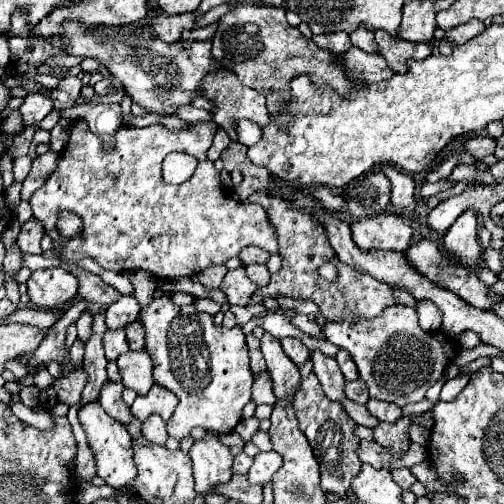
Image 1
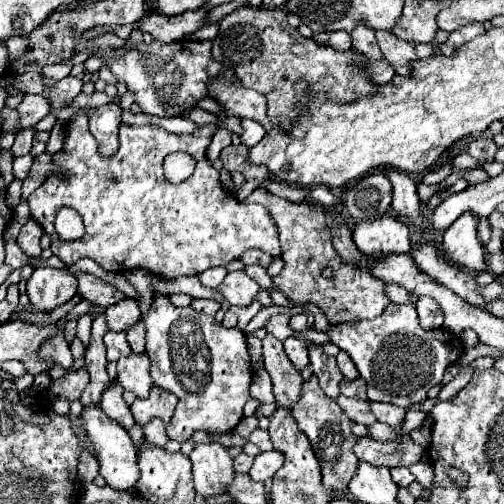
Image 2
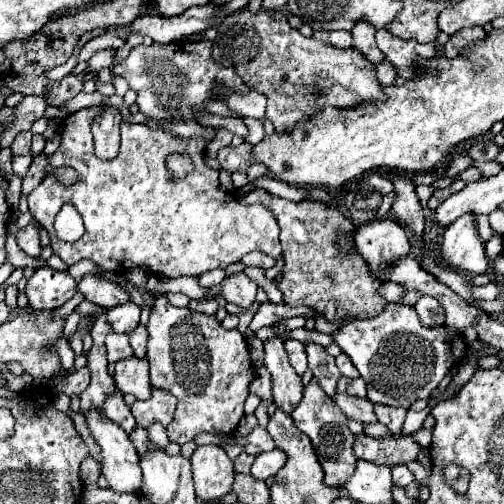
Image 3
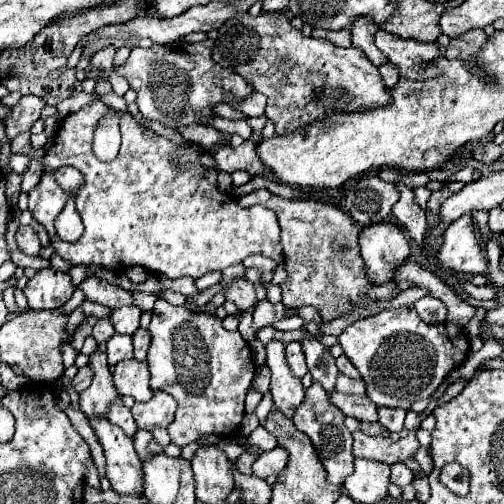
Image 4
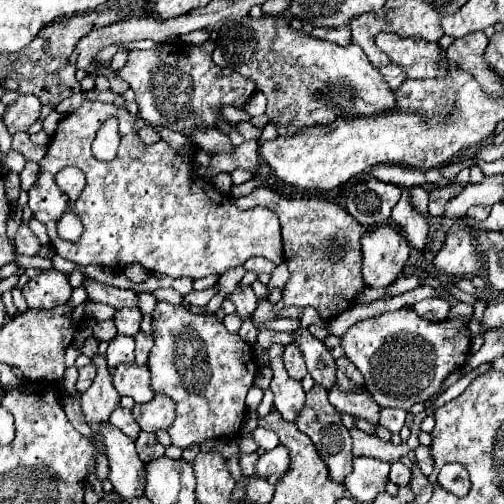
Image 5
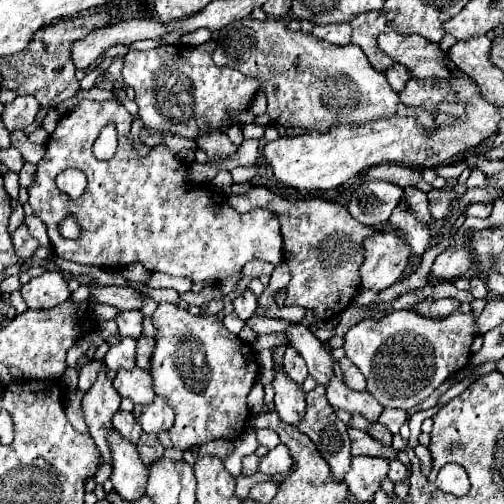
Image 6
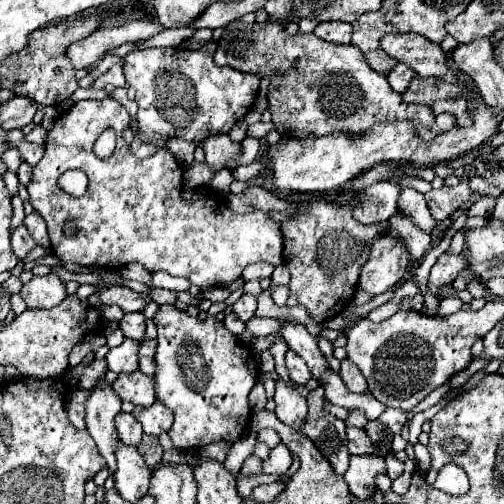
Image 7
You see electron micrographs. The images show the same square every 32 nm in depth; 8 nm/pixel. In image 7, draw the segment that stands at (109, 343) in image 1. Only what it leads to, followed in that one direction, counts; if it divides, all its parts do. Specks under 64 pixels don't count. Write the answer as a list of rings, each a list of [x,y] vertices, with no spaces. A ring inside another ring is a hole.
[[[124,338],[124,342],[112,348],[106,356],[108,370],[122,374],[122,372],[136,372],[138,370],[138,344],[134,340]]]

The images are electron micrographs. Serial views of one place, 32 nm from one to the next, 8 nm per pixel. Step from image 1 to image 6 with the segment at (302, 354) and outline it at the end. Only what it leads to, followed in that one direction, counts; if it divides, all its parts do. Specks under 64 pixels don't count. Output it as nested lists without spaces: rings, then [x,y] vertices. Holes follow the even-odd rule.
[[[288,346],[286,354],[284,354],[284,370],[298,384],[302,384],[308,378],[308,368],[306,368],[304,360],[300,360],[300,354],[292,346]]]

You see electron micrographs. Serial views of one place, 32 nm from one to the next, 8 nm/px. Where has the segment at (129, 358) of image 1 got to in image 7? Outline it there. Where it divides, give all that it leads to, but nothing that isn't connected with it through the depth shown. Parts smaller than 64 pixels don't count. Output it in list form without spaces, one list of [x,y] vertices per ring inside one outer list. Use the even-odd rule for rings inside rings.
[[[140,370],[134,374],[120,374],[118,380],[112,384],[114,392],[120,396],[120,400],[132,402],[134,406],[150,406],[156,402],[154,396],[154,382],[148,380]]]

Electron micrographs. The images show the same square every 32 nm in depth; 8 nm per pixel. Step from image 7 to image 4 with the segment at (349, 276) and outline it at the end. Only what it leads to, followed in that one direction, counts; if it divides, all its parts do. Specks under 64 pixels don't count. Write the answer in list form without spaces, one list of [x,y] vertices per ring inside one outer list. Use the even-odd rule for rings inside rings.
[[[254,190],[248,196],[242,196],[236,200],[240,206],[252,206],[262,204],[276,212],[280,228],[282,228],[282,246],[284,246],[284,262],[288,270],[288,280],[282,284],[282,296],[284,306],[314,306],[324,322],[330,322],[346,312],[350,312],[356,306],[366,306],[368,298],[366,292],[372,288],[372,284],[360,284],[360,246],[358,246],[358,234],[360,226],[344,214],[338,206],[322,202],[322,200],[284,200],[268,190]]]

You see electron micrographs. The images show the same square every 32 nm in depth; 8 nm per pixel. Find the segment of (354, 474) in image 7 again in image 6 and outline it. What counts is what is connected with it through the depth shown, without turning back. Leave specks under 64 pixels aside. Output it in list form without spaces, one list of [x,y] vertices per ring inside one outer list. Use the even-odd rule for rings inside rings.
[[[354,456],[350,472],[348,476],[344,476],[344,482],[358,502],[368,502],[380,490],[380,478],[384,478],[386,474],[388,462],[384,458]]]

